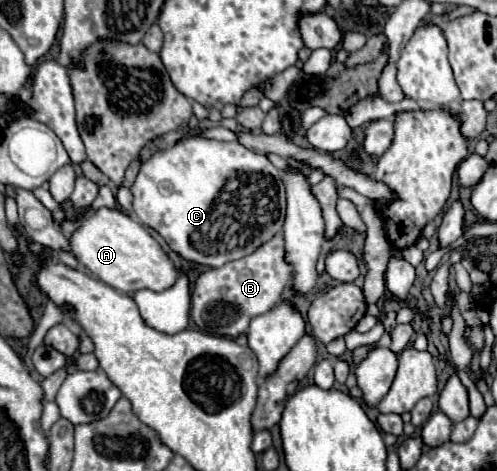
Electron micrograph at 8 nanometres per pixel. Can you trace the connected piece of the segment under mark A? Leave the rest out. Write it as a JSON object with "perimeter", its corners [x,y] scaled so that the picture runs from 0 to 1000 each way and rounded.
{"perimeter":[[[203,439],[191,452],[183,452],[179,444],[155,448],[151,465],[159,469],[159,482],[139,503],[143,537],[207,601],[247,622],[272,622],[280,614],[328,618],[352,601],[360,584],[356,571],[328,537],[324,520],[276,465],[264,465],[243,444],[219,439]]]}

